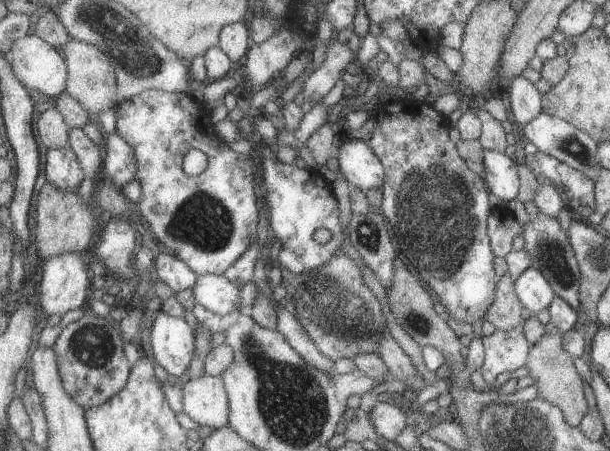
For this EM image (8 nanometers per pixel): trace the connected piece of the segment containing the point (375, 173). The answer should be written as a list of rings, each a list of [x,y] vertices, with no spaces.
[[[350,137],[341,138],[336,155],[343,177],[363,193],[384,187],[385,167],[367,142]]]

